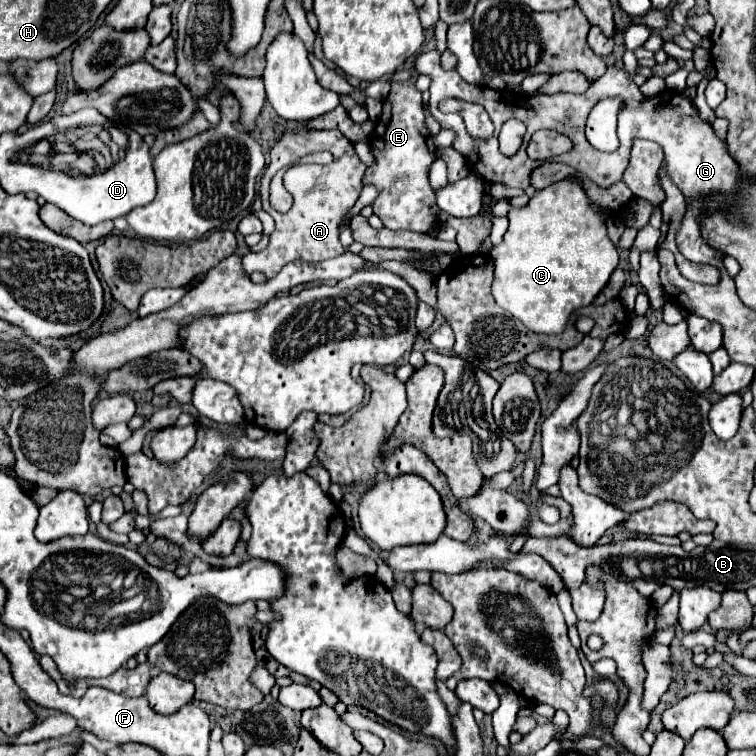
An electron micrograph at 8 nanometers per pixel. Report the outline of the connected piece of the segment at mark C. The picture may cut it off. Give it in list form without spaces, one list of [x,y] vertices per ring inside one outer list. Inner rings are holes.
[[[568,180],[556,182],[540,192],[522,208],[508,212],[510,228],[504,242],[494,246],[490,256],[496,266],[492,294],[498,306],[518,318],[528,330],[536,334],[564,332],[574,310],[594,304],[596,296],[608,284],[610,274],[618,266],[618,250],[606,234],[606,224],[598,212],[588,206],[588,198],[578,184]]]

